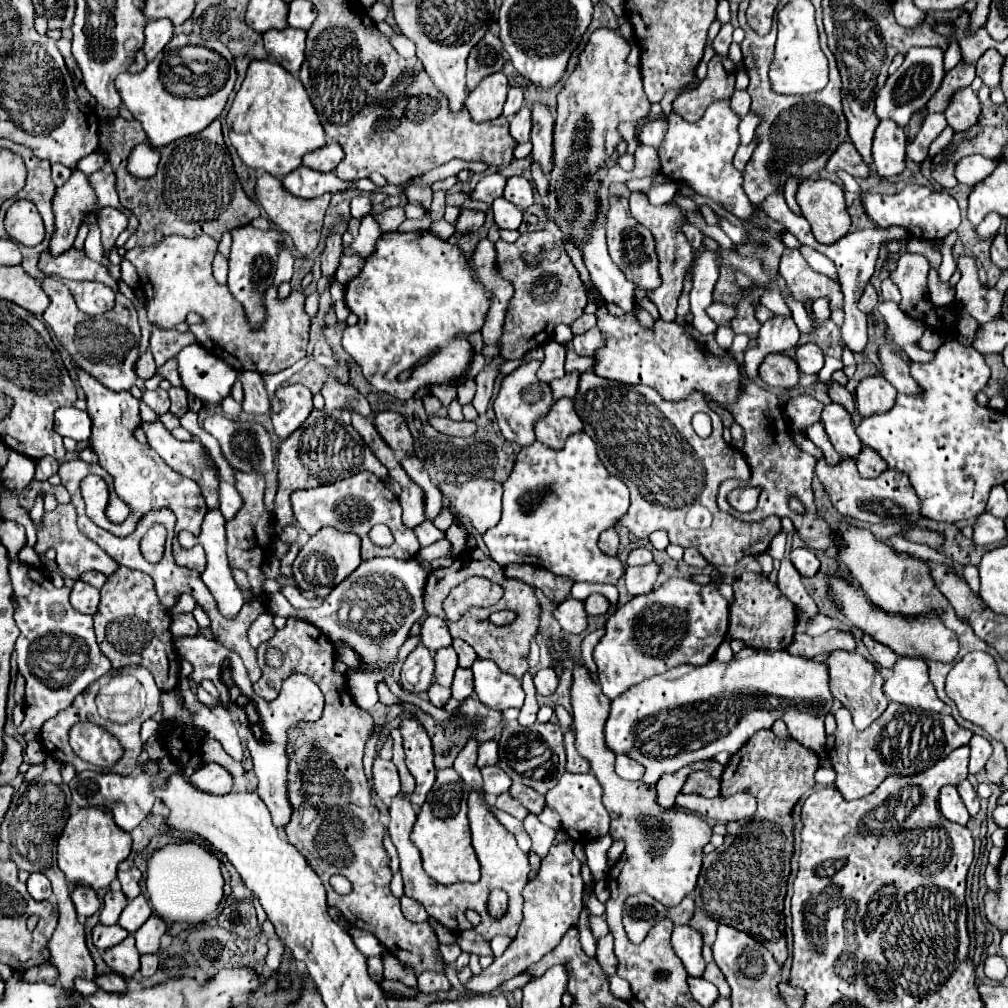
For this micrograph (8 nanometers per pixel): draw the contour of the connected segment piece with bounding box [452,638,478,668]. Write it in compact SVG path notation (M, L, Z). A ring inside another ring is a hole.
M456 638L452 646L454 646L454 650L458 652L458 658L460 658L460 666L462 666L462 668L470 668L470 666L474 664L474 660L478 658L476 652L470 648L470 644L466 644L466 642L460 640L460 638Z

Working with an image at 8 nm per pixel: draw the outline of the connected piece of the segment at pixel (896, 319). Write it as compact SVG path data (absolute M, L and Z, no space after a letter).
M882 302L880 312L886 324L885 336L898 344L910 362L930 362L934 358L934 352L924 352L916 346L924 330L922 322L918 324L916 320L904 316L896 302Z

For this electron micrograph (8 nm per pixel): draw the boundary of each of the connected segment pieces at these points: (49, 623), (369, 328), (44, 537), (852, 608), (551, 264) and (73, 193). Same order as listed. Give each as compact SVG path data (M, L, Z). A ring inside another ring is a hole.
M20 560L10 562L10 576L18 604L14 612L14 620L20 628L16 640L18 672L26 680L26 716L16 730L24 736L28 730L40 730L46 720L68 708L84 688L108 674L112 664L98 648L92 616L80 614L70 606L72 588L54 588L46 570L26 566Z
M416 230L416 232L388 232L388 234L382 234L378 238L378 242L376 242L376 250L364 260L364 268L360 270L360 274L356 278L352 278L344 286L344 302L358 316L358 324L344 328L344 332L342 332L342 348L360 366L364 378L378 392L386 392L386 394L390 394L390 396L394 396L398 400L408 400L420 388L436 386L436 384L458 384L466 376L466 370L468 370L468 366L472 362L472 356L474 356L474 350L472 350L472 346L468 342L468 336L482 330L482 326L486 322L486 314L488 314L490 302L492 302L492 292L484 284L480 284L480 280L474 278L474 272L472 272L472 268L468 264L468 258L464 258L464 254L462 254L462 250L458 246L450 244L444 238L438 238L432 230ZM402 372L410 372L410 376L408 378L400 378Z
M60 504L54 512L50 514L44 514L44 528L38 528L38 542L34 546L34 550L38 554L44 554L48 548L56 548L58 556L56 556L56 562L58 562L58 568L64 576L72 578L72 580L78 580L78 576L82 572L88 572L88 570L96 570L96 572L102 572L106 576L110 576L118 564L116 560L112 560L96 542L88 540L88 536L84 536L78 526L76 526L76 508L72 508L72 504Z
M834 578L830 582L828 596L840 606L840 610L846 614L846 618L854 626L862 628L874 640L890 646L900 656L916 656L916 658L928 658L928 660L938 660L938 662L952 662L958 654L956 634L952 630L948 630L934 612L928 616L916 616L916 618L904 618L904 616L896 616L896 614L890 616L882 608L872 606L860 588L846 584L842 578Z
M554 230L522 234L514 244L498 240L496 254L500 274L514 284L514 298L510 300L504 334L500 340L500 354L506 360L516 360L522 358L528 350L548 344L558 324L570 326L576 318L580 318L586 308L586 290L582 286L578 270L564 250L560 234ZM532 252L536 252L534 258Z
M76 170L72 172L70 180L56 190L54 196L56 232L50 240L52 254L62 254L72 246L78 228L86 222L86 216L92 210L98 210L94 188L88 182L88 176Z

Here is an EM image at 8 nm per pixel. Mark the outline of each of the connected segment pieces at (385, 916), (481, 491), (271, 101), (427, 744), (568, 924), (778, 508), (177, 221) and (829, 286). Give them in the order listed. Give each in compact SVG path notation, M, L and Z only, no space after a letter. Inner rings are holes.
M288 618L286 626L276 632L268 646L282 652L282 666L267 666L266 658L262 655L266 654L268 648L257 648L257 662L262 670L262 678L254 684L254 692L260 698L274 700L284 679L295 671L310 676L320 686L326 698L322 718L312 726L304 724L292 730L288 736L288 796L294 806L292 820L288 828L284 828L288 840L318 872L326 886L328 904L338 908L352 928L364 928L372 932L404 966L416 970L416 974L424 970L444 972L434 930L428 924L408 922L400 912L398 898L394 898L390 890L392 870L390 856L382 846L384 826L378 818L378 808L370 802L370 788L362 768L366 740L372 736L374 730L374 718L352 702L346 678L332 670L334 644L316 626L298 618ZM352 816L362 818L362 832L352 830ZM332 874L342 874L352 882L352 892L348 896L340 896L332 890L332 886L328 884Z
M468 480L464 484L440 484L442 494L450 500L460 516L470 518L474 530L484 534L488 528L500 522L502 484L496 480Z
M252 60L226 122L230 126L230 140L242 162L254 170L266 170L276 178L284 178L296 170L304 154L328 144L304 86L274 60Z
M404 718L400 722L400 732L404 738L406 766L416 778L416 790L410 796L410 802L414 808L420 808L436 780L436 768L432 764L432 742L416 718Z
M566 840L558 846L552 846L548 856L542 860L542 868L532 882L526 884L522 898L524 898L524 920L516 934L516 940L508 946L508 950L494 958L490 968L482 970L478 976L472 976L464 988L472 994L490 994L496 992L502 982L526 972L528 966L536 964L544 954L558 946L562 936L578 922L582 910L582 890L584 882L580 876L580 862L574 856L574 842Z
M604 306L596 312L596 316L598 316L598 326L606 336L606 346L596 352L598 362L594 372L598 376L624 382L624 384L650 386L664 400L684 400L692 392L700 392L706 398L724 406L734 416L736 424L742 426L744 430L742 454L748 460L748 466L752 468L752 476L748 480L726 480L724 484L720 484L716 496L718 508L744 522L760 522L768 516L778 516L778 518L788 516L794 522L796 532L800 534L800 538L806 542L808 548L828 552L828 554L832 550L832 558L836 558L838 550L842 548L838 530L818 516L814 504L812 478L814 478L816 458L804 454L792 442L788 432L788 422L784 416L784 404L780 404L778 396L760 388L754 382L742 388L742 376L744 376L742 364L730 354L730 350L724 350L716 344L714 334L702 336L692 326L684 328L676 322L672 324L662 320L656 322L656 328L640 328L640 322L636 322L634 316L620 316L620 318L610 316ZM708 340L714 340L714 352L708 348ZM738 486L762 486L758 508L754 512L738 514L736 510L730 508L726 496L730 490ZM790 496L802 498L806 506L806 514L796 514L788 508Z
M120 116L112 118L100 130L100 144L106 148L110 166L118 178L116 188L120 202L140 220L138 230L124 244L126 250L134 246L158 244L158 240L168 234L180 234L186 238L208 234L216 242L220 242L224 232L246 226L260 216L260 206L256 206L246 196L234 172L230 152L224 144L220 120L214 120L198 134L180 138L178 142L160 148L162 160L158 164L158 174L150 180L136 180L126 170L126 158L132 146L146 140L148 138L144 136L138 120L124 120Z
M790 248L784 250L784 256L780 260L780 274L786 278L790 292L800 302L806 302L808 298L816 300L820 296L828 296L830 310L832 310L830 320L836 326L842 326L842 322L844 322L844 312L842 312L844 296L842 296L842 290L836 280L814 272L808 266L808 262L802 258L802 254L798 250L790 250Z

